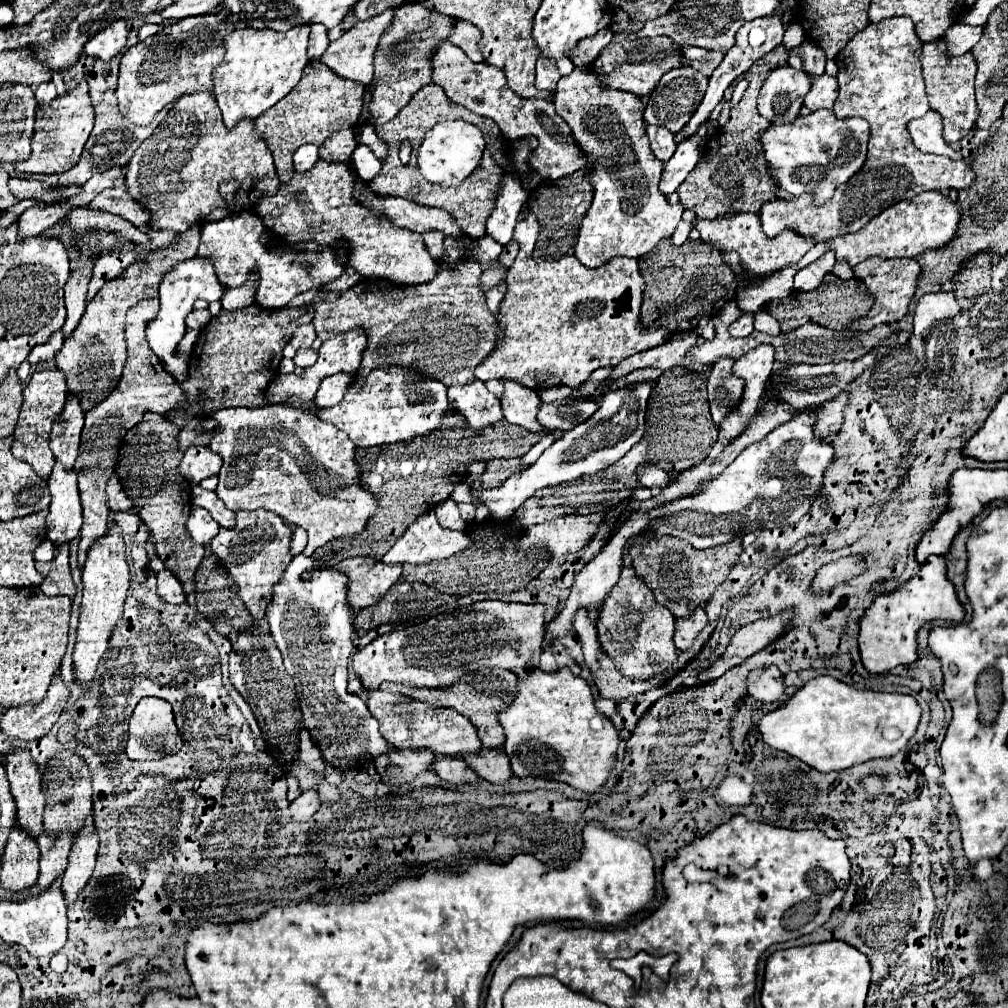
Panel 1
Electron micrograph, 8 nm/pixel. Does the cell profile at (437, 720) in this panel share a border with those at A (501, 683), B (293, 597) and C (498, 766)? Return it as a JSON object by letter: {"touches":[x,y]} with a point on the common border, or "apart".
{"A":{"touches":[455,710]},"B":{"touches":[378,725]},"C":{"touches":[472,753]}}

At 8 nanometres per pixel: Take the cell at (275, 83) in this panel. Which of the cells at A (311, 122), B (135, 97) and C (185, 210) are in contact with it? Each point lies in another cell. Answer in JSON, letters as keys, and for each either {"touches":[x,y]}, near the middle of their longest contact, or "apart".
{"A":{"touches":[287,93]},"B":{"touches":[223,56]},"C":{"touches":[222,114]}}

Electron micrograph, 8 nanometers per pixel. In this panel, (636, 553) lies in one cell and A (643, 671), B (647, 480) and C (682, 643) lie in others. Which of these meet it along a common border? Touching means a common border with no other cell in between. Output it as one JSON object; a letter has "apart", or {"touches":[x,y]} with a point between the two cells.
{"A":{"touches":[651,590]},"B":"apart","C":{"touches":[691,613]}}

